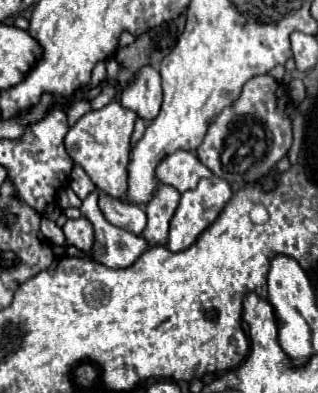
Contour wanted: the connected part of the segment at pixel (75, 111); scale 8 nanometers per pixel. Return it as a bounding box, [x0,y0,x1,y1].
[68,99,92,125]

